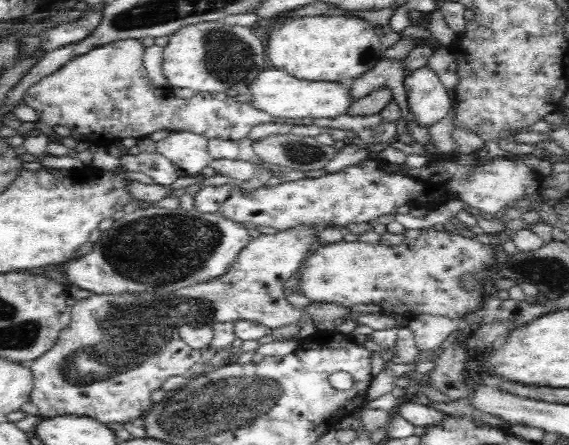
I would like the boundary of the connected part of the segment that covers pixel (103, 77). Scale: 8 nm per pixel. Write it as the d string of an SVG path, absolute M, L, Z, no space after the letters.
M130 38L128 40L118 40L110 42L105 46L100 46L90 50L66 62L60 70L38 82L36 86L28 88L25 95L25 104L38 113L38 121L48 124L48 126L67 126L74 132L81 134L84 141L96 146L108 148L111 142L120 141L123 138L134 137L142 139L158 132L158 130L172 130L172 133L190 131L194 134L204 135L207 139L221 138L230 140L240 140L246 138L252 127L264 123L288 123L290 125L317 125L318 127L328 127L354 132L360 142L367 144L379 144L381 146L396 139L396 123L382 119L380 115L370 116L349 116L342 115L336 118L323 119L281 119L259 110L252 103L238 102L234 96L228 96L224 92L220 94L200 94L195 93L188 99L175 98L170 95L169 88L160 88L152 83L148 77L146 69L142 65L142 54L146 46Z

